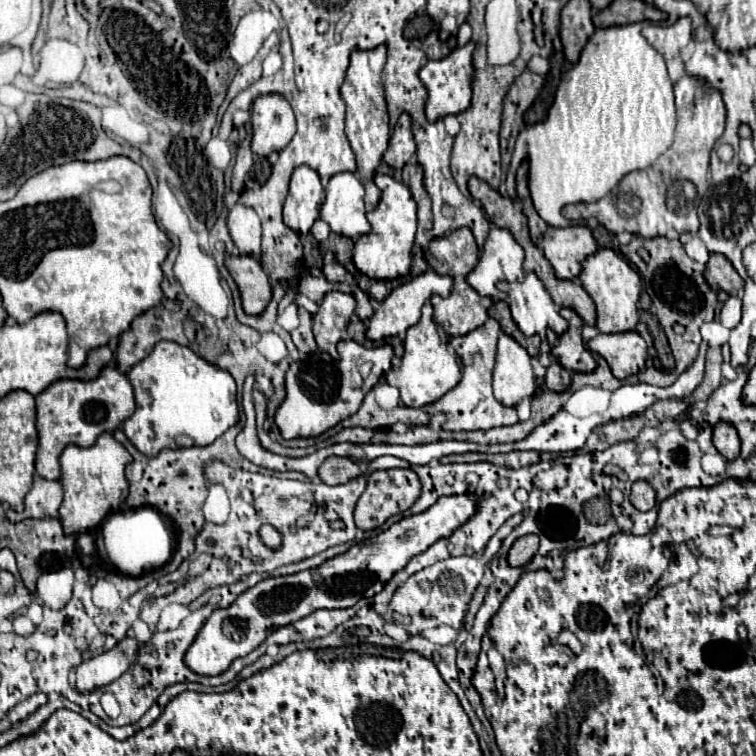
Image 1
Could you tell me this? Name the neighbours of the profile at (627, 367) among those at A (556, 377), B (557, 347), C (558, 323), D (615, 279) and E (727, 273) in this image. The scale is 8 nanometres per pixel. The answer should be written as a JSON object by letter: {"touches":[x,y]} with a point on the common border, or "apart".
{"A":"apart","B":{"touches":[589,349]},"C":"apart","D":{"touches":[617,332]},"E":"apart"}

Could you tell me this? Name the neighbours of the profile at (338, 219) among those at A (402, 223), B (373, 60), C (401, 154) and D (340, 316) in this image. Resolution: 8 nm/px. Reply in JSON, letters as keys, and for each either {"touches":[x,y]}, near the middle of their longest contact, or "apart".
{"A":{"touches":[368,222]},"B":{"touches":[363,189]},"C":"apart","D":"apart"}

